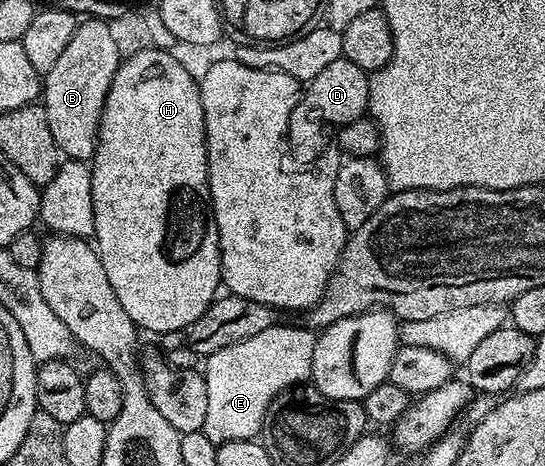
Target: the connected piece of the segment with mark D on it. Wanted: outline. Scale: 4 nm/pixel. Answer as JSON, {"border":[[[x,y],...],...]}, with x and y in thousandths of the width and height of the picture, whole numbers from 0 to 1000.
{"border":[[[622,120],[618,133],[596,142],[596,150],[582,159],[582,167],[561,174],[545,227],[538,227],[538,245],[530,245],[525,320],[532,341],[536,335],[549,356],[576,354],[600,313],[596,275],[618,279],[629,266],[675,247],[675,219],[677,163],[662,150],[662,142],[655,142],[655,133],[640,133]]]}

